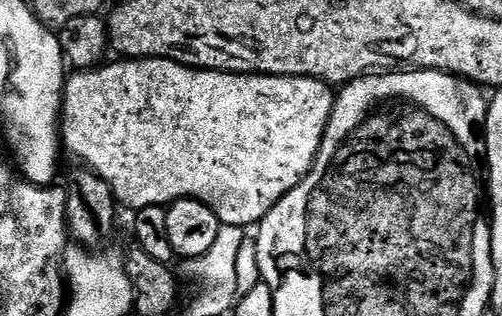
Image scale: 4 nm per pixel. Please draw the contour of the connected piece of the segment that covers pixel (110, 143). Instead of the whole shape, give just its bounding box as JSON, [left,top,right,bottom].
[62,57,337,227]

